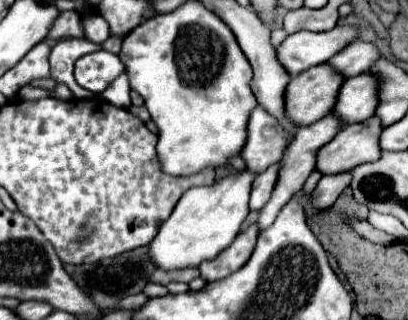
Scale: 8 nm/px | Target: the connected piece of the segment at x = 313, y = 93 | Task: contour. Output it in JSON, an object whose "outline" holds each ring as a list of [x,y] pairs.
{"outline":[[[329,63],[305,69],[303,73],[295,75],[291,79],[291,83],[287,85],[287,113],[299,125],[315,123],[317,119],[321,119],[333,111],[343,81],[345,81],[345,77],[341,73],[337,73]]]}

